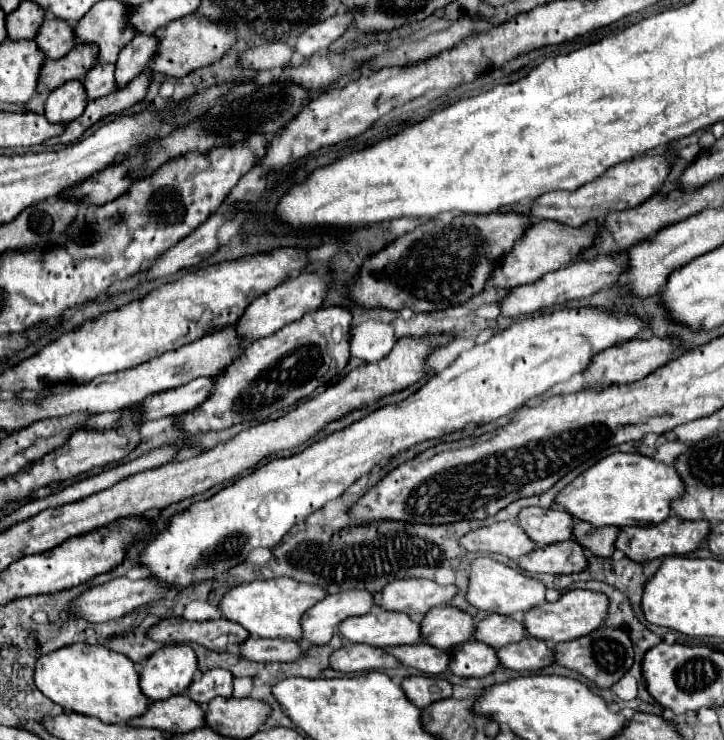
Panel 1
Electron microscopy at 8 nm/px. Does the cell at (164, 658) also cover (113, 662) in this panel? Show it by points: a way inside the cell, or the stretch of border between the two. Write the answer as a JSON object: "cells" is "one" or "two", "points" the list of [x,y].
{"cells":"two","points":[[138,673],[139,687],[141,688],[143,695],[145,695],[147,699],[150,699],[150,702]]}

